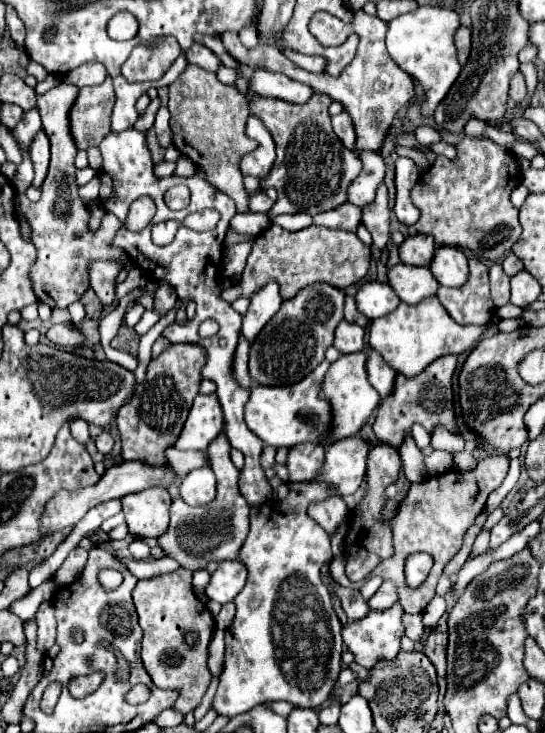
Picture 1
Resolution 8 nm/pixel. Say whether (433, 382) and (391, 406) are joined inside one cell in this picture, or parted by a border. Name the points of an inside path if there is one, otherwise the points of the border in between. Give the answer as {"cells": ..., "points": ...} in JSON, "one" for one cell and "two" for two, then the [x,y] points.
{"cells":"one","points":[[403,390]]}

